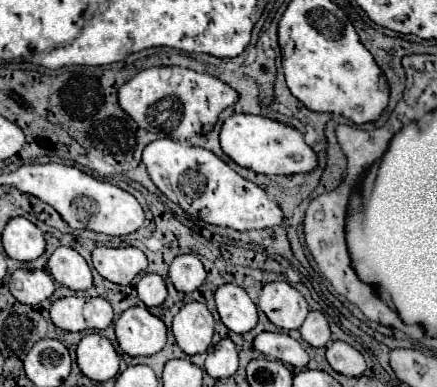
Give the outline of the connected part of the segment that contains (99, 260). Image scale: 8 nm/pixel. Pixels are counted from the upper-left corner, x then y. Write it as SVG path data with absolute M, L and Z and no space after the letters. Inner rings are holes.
M95 247L93 267L103 279L129 285L147 267L147 257L137 247Z

